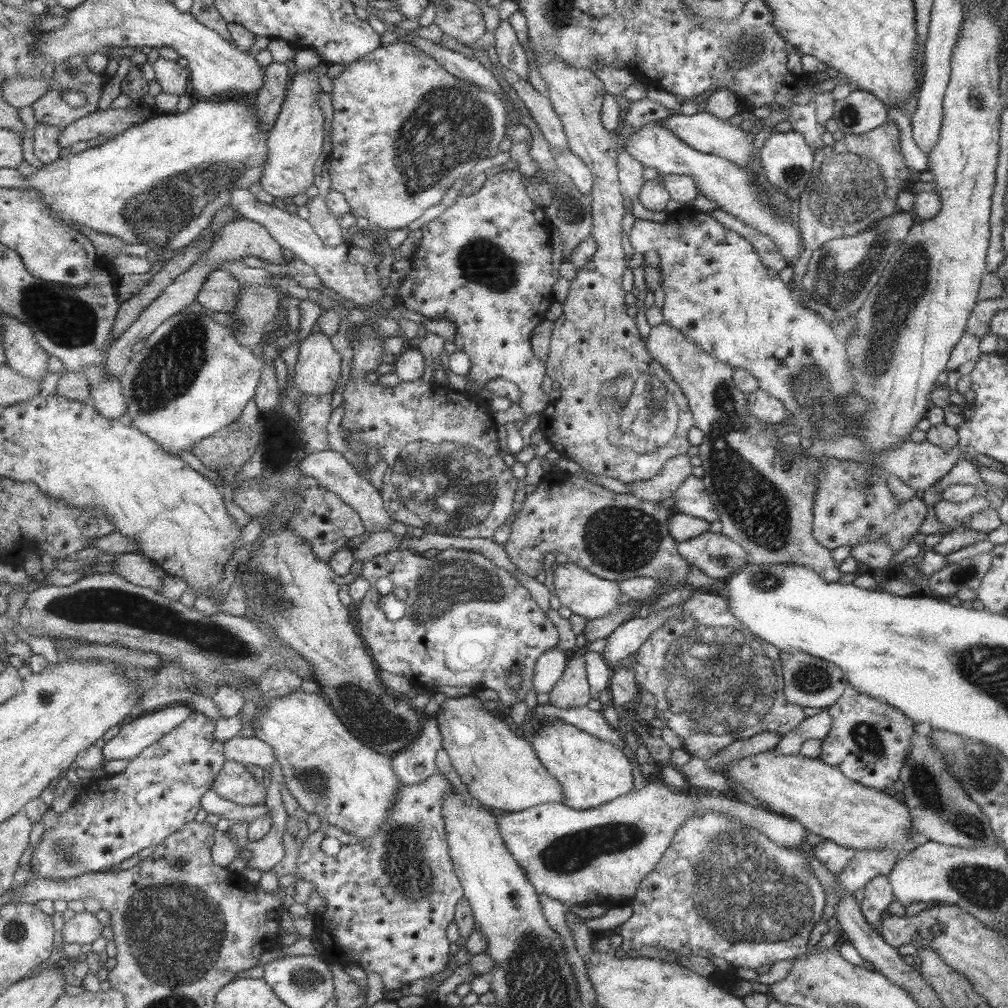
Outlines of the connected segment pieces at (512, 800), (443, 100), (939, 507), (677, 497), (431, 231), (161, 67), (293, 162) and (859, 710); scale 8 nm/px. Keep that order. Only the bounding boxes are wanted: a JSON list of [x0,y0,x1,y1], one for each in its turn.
[[433,692,562,813],[329,39,506,231],[933,497,989,533],[673,475,717,522],[395,169,553,416],[154,57,192,97],[261,69,325,201],[817,685,915,793]]

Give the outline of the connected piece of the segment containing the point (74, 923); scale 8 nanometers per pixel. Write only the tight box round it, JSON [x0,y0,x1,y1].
[62,911,103,944]

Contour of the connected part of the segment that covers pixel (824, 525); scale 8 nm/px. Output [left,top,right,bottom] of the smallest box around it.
[813,457,925,550]

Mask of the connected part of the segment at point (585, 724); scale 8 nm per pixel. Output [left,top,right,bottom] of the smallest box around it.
[534,704,627,750]

